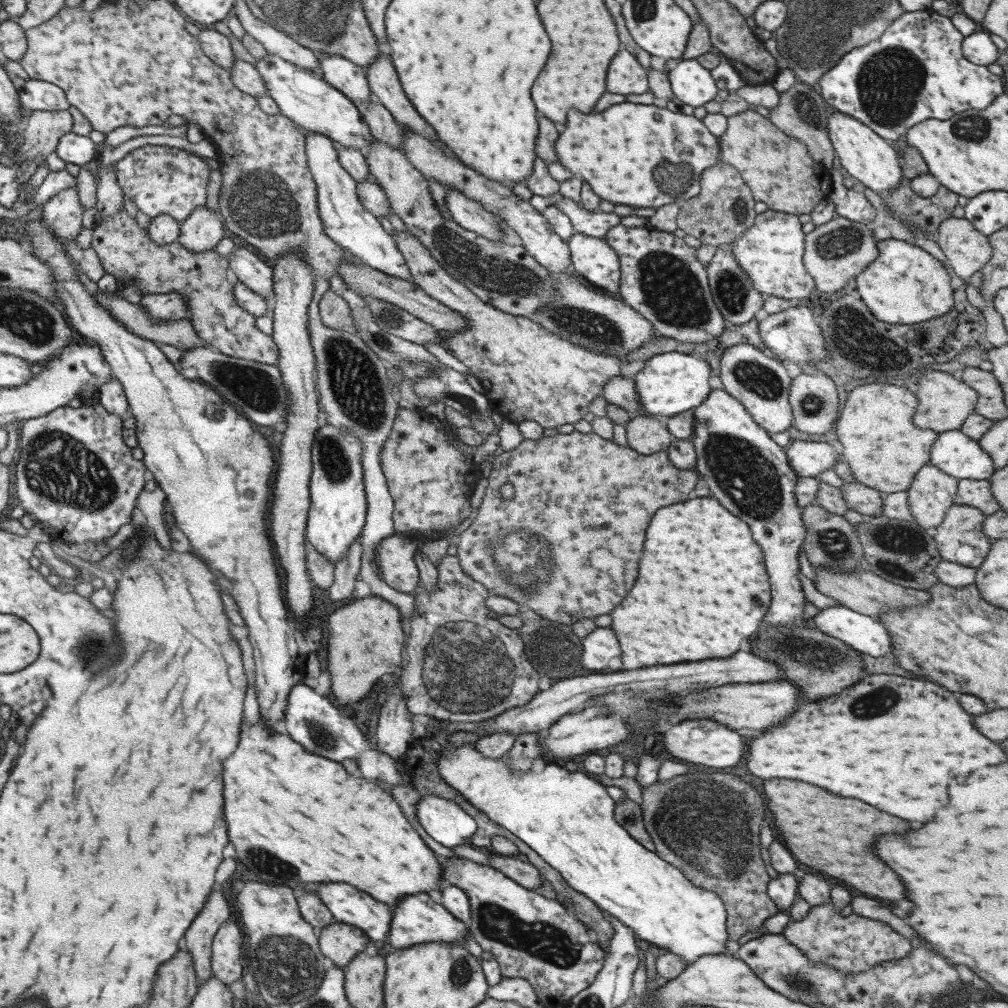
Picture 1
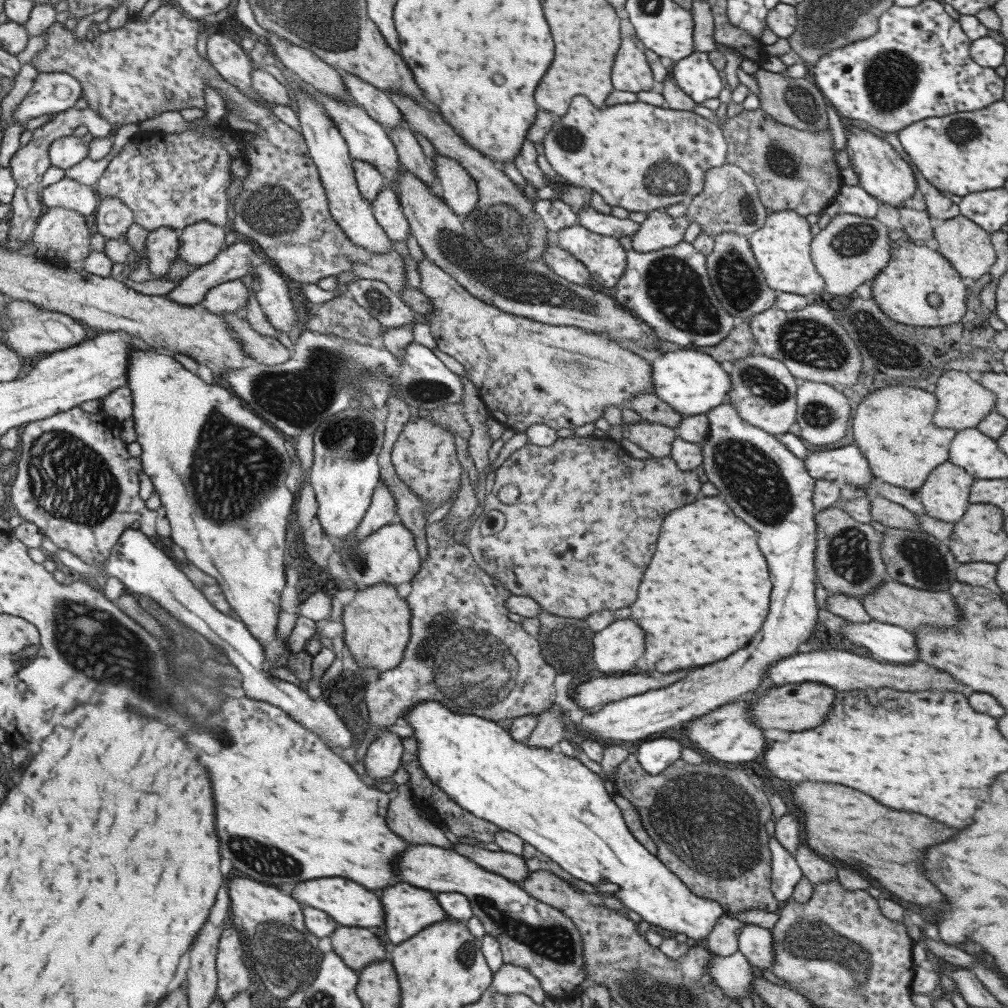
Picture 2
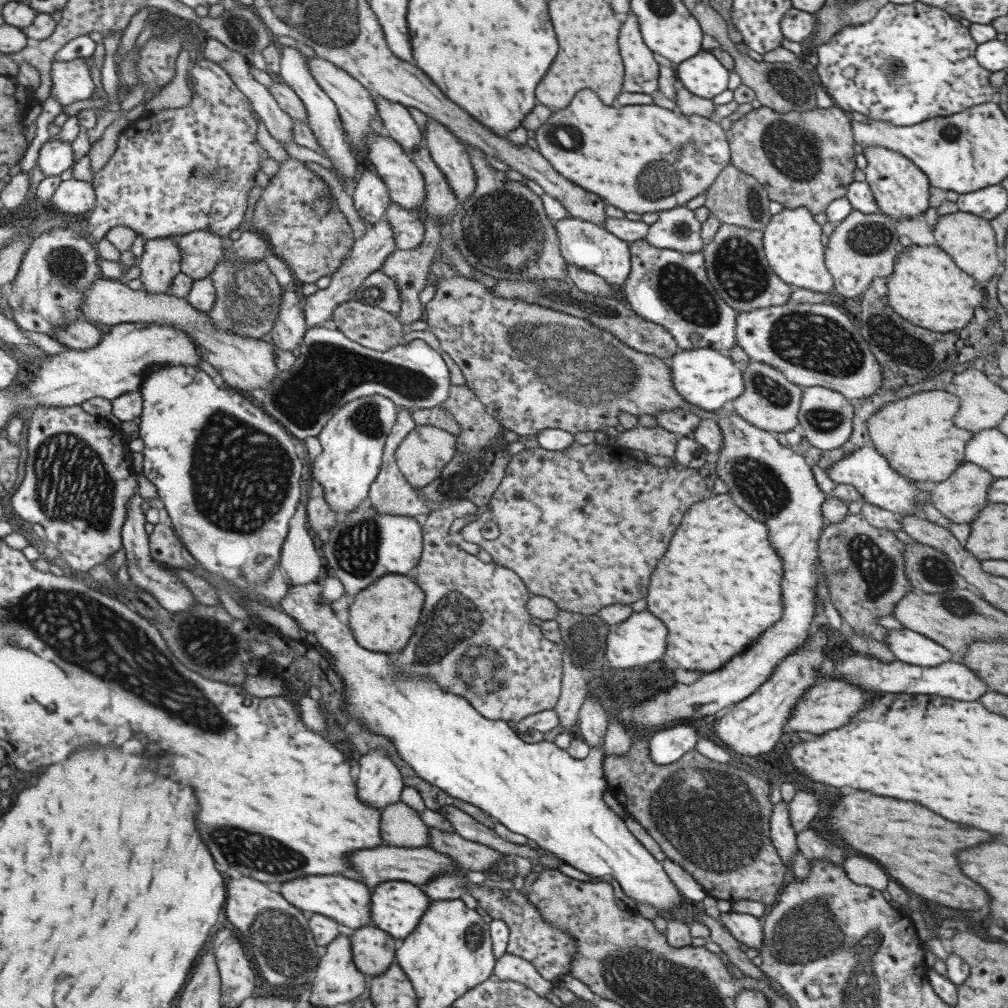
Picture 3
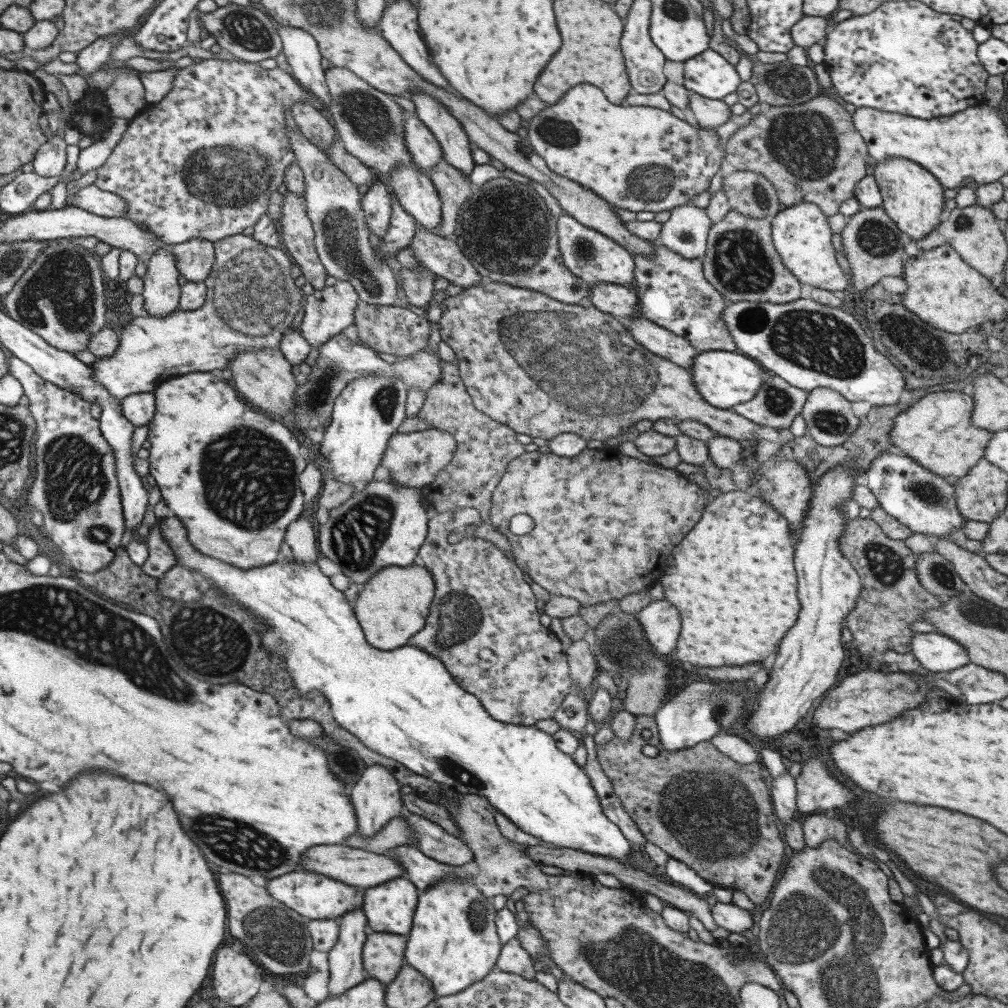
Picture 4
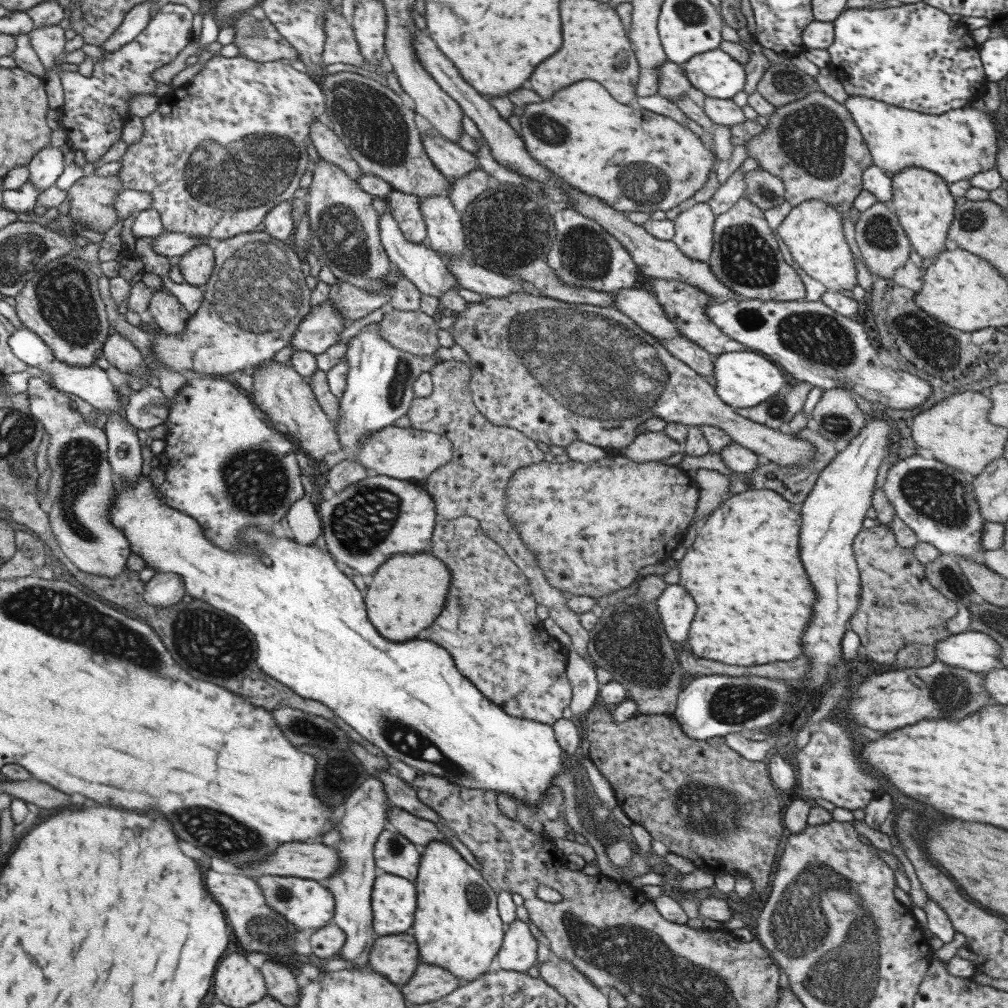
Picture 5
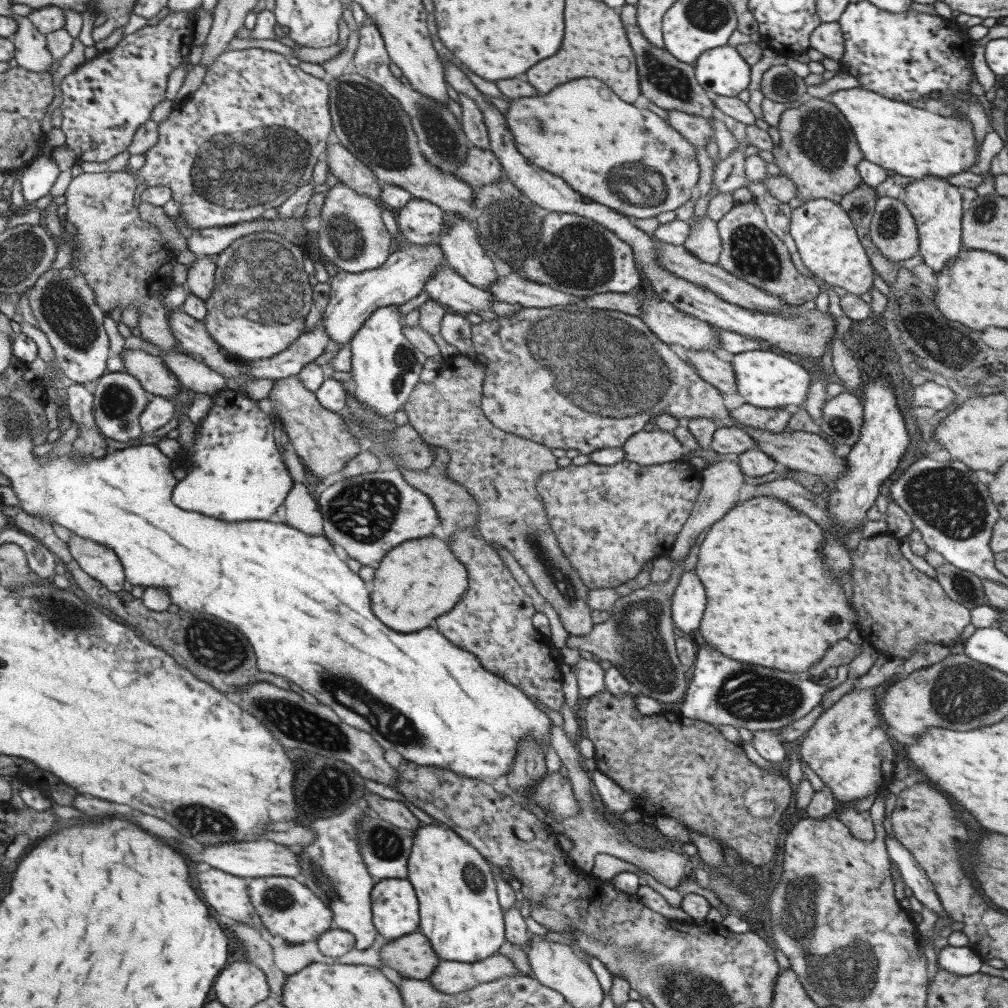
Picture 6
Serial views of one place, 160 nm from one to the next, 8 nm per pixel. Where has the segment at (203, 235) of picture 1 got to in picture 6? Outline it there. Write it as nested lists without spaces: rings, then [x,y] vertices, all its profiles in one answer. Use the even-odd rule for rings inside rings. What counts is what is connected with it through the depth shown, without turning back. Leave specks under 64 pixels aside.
[[[213,256],[195,257],[195,261],[187,269],[184,286],[188,289],[188,292],[205,301],[214,290],[214,272]]]

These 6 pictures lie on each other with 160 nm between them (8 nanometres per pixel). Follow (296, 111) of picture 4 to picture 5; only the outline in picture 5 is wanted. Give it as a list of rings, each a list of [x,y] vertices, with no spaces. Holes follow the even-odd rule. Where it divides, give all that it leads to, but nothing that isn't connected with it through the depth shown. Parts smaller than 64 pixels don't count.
[[[323,119],[313,120],[309,126],[310,142],[318,156],[329,164],[338,166],[351,180],[362,175],[361,169],[347,152],[346,146],[335,136]]]

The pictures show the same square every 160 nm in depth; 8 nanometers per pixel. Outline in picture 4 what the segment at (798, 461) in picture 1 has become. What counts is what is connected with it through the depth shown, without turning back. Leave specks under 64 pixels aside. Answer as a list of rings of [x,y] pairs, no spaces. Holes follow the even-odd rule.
[[[884,452],[871,460],[871,465],[863,472],[859,481],[871,489],[879,507],[903,526],[907,526],[912,533],[924,534],[929,538],[946,538],[956,528],[961,529],[965,521],[956,505],[952,480],[931,474],[925,468],[917,466],[917,462],[911,462],[911,460],[912,458],[907,455],[897,456]]]

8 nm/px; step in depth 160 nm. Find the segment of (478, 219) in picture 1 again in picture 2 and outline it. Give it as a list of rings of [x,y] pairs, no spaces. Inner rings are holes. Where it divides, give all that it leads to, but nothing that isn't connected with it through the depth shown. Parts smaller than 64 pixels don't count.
[[[435,151],[434,175],[441,186],[444,203],[459,217],[473,212],[478,199],[476,182],[469,173],[452,158],[441,156]]]

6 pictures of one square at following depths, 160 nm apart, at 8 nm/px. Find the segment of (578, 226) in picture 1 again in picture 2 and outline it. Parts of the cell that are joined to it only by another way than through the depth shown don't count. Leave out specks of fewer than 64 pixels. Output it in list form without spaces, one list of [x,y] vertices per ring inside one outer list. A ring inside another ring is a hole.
[[[587,206],[577,212],[577,223],[584,229],[590,230],[601,236],[612,236],[613,238],[621,238],[624,235],[633,236],[638,230],[639,223],[627,218],[615,218],[612,215],[601,214],[595,212],[591,207]]]

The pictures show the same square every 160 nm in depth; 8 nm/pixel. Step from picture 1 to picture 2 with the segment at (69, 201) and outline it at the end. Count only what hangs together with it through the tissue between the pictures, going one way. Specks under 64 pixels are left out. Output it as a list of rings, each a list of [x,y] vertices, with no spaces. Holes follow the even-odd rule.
[[[53,206],[46,208],[38,218],[30,241],[35,246],[33,255],[38,260],[47,261],[71,271],[79,271],[91,251],[89,237],[84,218],[78,212],[61,206]]]

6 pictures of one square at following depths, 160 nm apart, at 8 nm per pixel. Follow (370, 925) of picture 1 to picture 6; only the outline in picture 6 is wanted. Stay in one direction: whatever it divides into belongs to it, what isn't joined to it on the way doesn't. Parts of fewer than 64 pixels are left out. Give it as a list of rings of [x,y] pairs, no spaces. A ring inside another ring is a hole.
[[[260,877],[248,881],[247,892],[253,910],[271,936],[280,936],[284,944],[311,943],[332,924],[332,912],[305,885],[289,877]]]

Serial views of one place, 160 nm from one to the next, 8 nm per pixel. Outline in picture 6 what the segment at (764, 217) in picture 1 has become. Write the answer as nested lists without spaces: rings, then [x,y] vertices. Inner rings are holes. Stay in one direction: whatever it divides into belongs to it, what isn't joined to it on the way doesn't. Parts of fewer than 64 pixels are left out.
[[[827,199],[803,202],[801,206],[790,210],[788,229],[805,268],[816,277],[828,285],[843,288],[849,295],[857,296],[857,298],[864,292],[873,291],[871,282],[873,282],[874,270],[870,265],[868,256],[865,254],[865,249],[857,238],[853,223],[839,203]]]

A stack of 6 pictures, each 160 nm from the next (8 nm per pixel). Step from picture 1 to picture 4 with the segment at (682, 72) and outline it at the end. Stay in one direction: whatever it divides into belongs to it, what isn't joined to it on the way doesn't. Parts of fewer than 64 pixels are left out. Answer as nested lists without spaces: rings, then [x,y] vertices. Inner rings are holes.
[[[711,49],[685,60],[683,66],[682,85],[711,100],[721,100],[741,82],[734,65]]]

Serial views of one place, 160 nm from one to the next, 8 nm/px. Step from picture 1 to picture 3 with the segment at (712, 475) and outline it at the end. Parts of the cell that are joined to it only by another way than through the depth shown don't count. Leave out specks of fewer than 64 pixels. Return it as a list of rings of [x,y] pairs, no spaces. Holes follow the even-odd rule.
[[[721,409],[716,412],[722,447],[717,452],[715,473],[727,485],[727,493],[731,495],[732,501],[743,512],[747,512],[747,516],[769,526],[769,542],[777,556],[783,560],[783,616],[781,622],[775,622],[759,636],[753,646],[731,658],[721,670],[709,672],[693,684],[675,684],[637,704],[629,722],[624,722],[632,732],[634,726],[659,728],[675,720],[702,719],[747,698],[770,677],[782,658],[791,654],[799,645],[802,646],[811,630],[809,624],[815,616],[815,586],[819,572],[817,542],[824,528],[820,506],[827,495],[817,487],[810,467],[806,464],[807,459],[794,448],[783,447],[776,435],[759,430],[759,427],[739,415],[721,414]]]

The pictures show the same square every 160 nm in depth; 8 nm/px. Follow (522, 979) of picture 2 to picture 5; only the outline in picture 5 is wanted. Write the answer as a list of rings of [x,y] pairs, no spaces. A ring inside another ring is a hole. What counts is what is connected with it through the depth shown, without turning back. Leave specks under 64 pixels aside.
[[[515,919],[505,926],[502,944],[497,952],[501,969],[525,973],[536,963],[536,942],[526,922]]]

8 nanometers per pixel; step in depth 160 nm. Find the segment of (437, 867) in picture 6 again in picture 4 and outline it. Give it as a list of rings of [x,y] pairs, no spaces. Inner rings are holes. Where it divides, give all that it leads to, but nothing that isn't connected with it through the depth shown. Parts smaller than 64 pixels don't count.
[[[443,880],[418,893],[403,958],[427,978],[437,997],[461,992],[494,969],[501,944],[491,903],[469,880]]]

